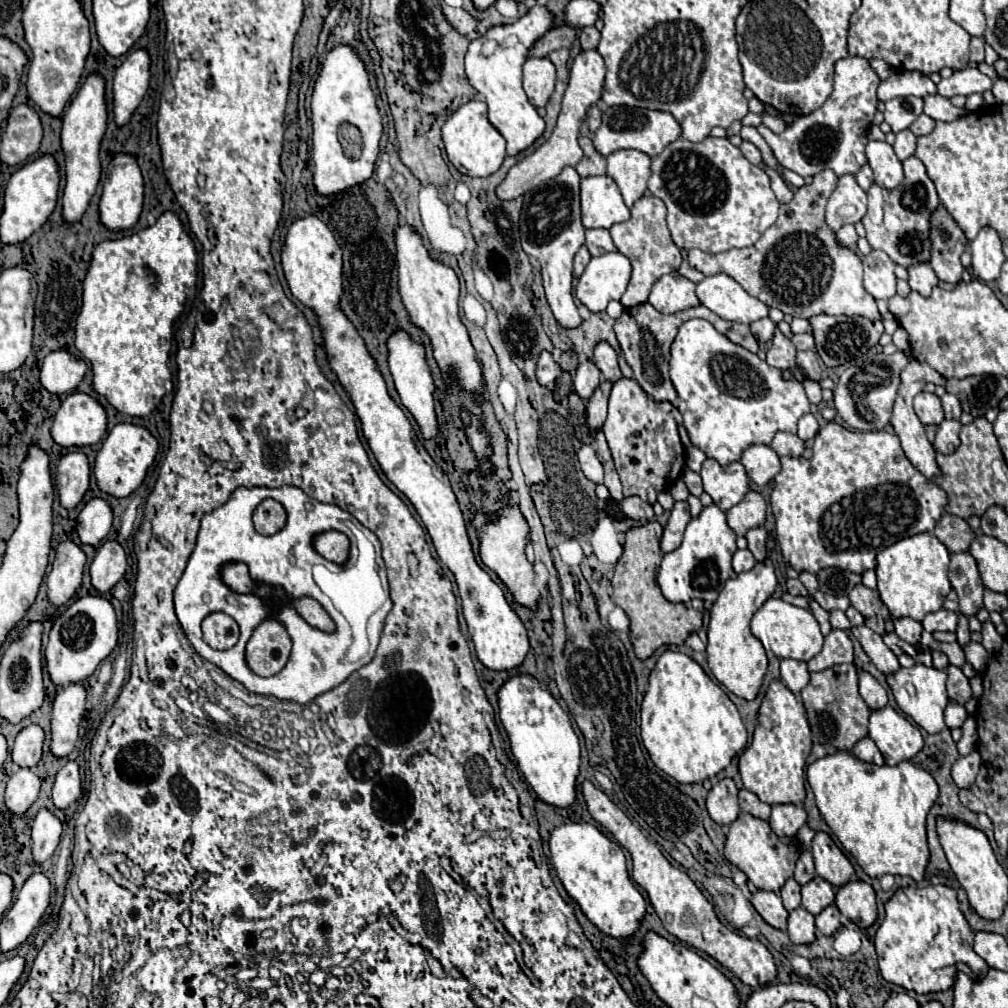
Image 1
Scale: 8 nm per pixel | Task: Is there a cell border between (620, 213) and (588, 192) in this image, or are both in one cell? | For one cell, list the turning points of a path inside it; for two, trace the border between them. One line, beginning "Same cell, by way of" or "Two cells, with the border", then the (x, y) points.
Same cell, by way of (603, 199)

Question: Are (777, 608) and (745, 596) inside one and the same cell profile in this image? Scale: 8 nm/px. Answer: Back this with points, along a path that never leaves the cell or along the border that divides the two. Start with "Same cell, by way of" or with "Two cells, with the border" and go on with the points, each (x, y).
Two cells, with the border (768, 654), (762, 642), (752, 634), (750, 626), (754, 614), (764, 605), (768, 598), (774, 595)

